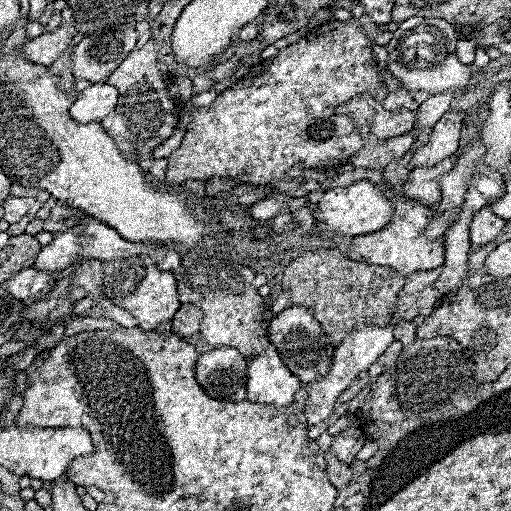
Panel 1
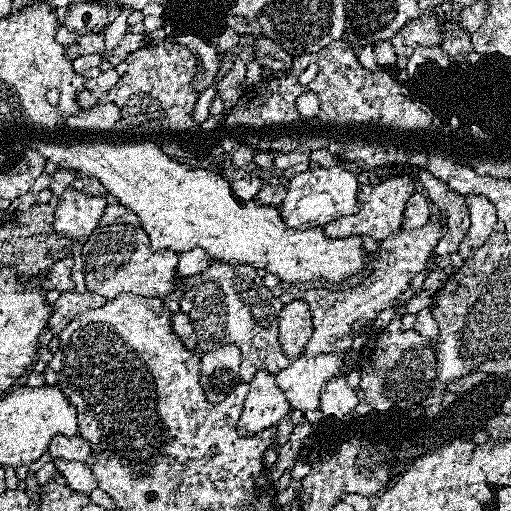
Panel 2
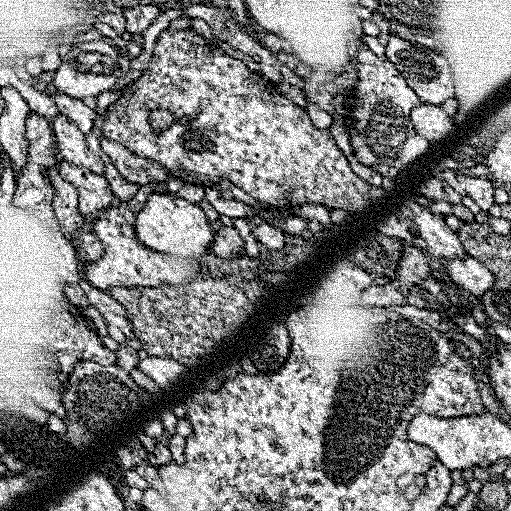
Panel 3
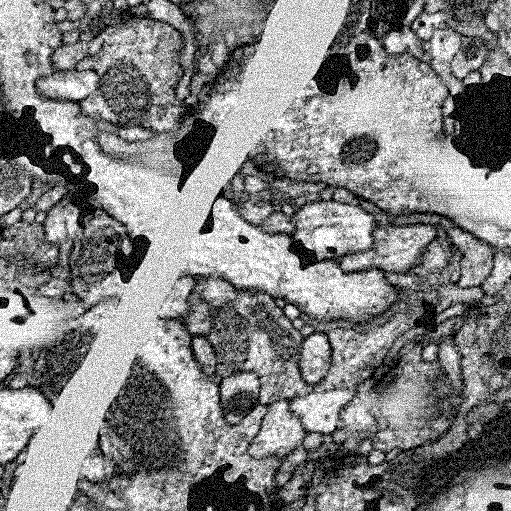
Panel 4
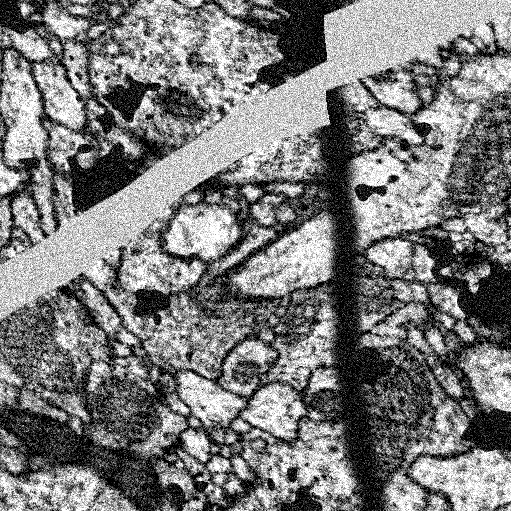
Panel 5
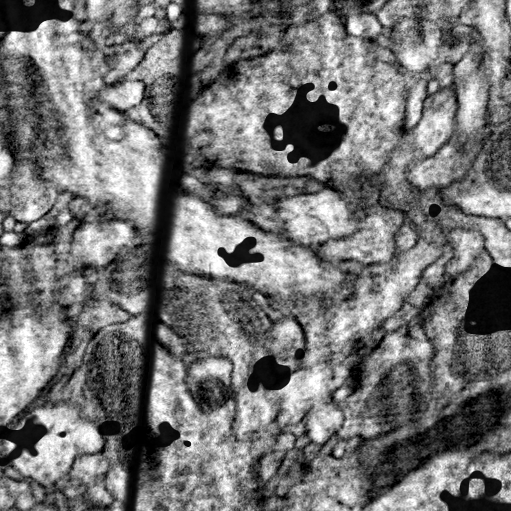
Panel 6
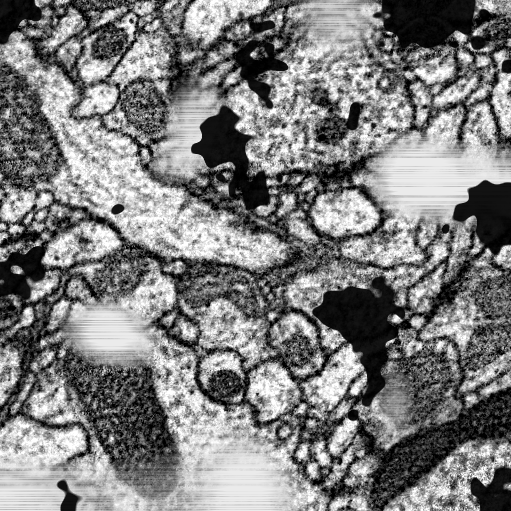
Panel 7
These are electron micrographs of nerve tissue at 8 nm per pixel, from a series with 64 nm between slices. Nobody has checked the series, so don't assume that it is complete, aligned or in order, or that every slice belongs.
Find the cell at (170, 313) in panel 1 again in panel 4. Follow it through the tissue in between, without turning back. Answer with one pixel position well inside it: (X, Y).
(103, 264)

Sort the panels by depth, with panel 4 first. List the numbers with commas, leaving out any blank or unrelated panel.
4, 2, 6, 5, 7, 3, 1

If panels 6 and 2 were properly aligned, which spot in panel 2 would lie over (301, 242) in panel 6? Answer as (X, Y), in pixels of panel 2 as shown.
(311, 220)

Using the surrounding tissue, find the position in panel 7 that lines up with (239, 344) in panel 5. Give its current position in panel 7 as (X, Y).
(302, 319)

